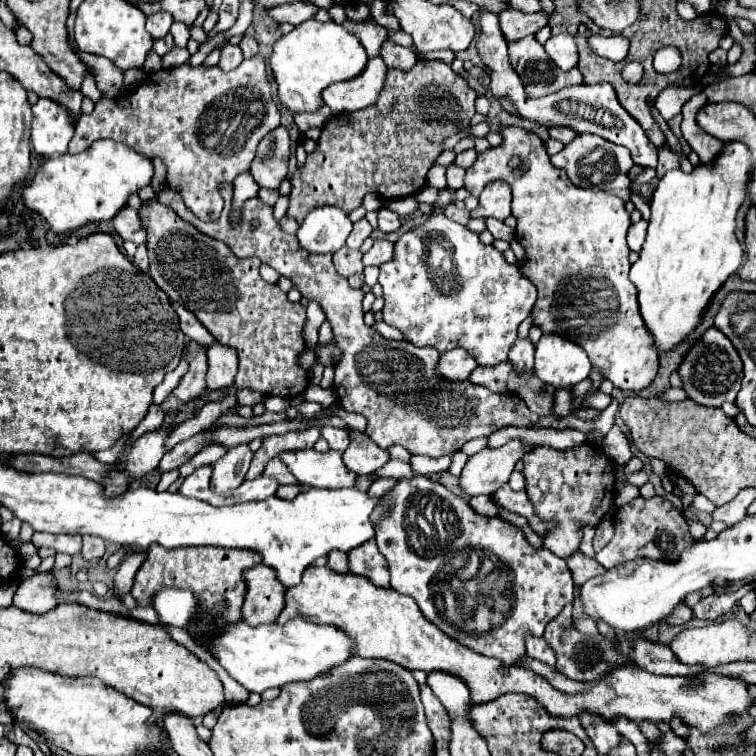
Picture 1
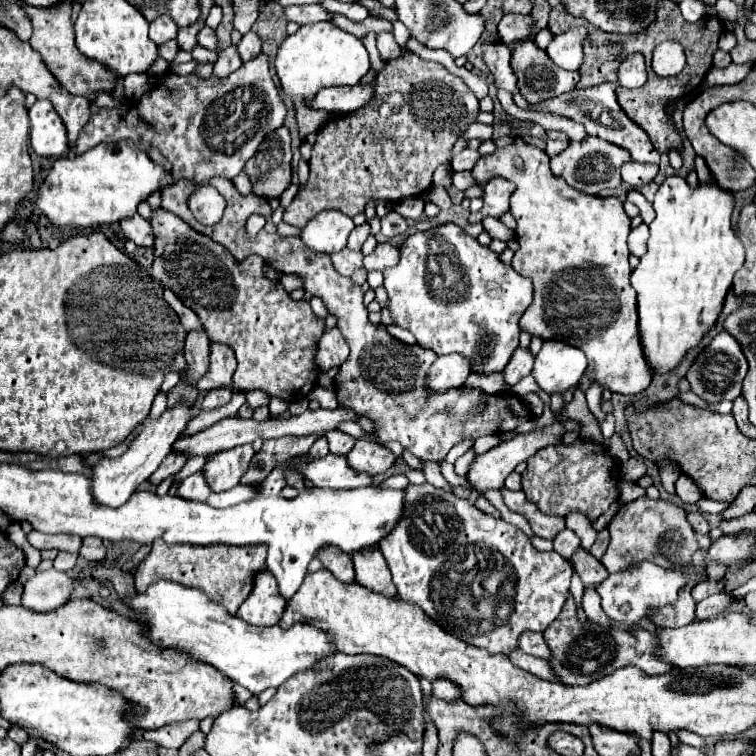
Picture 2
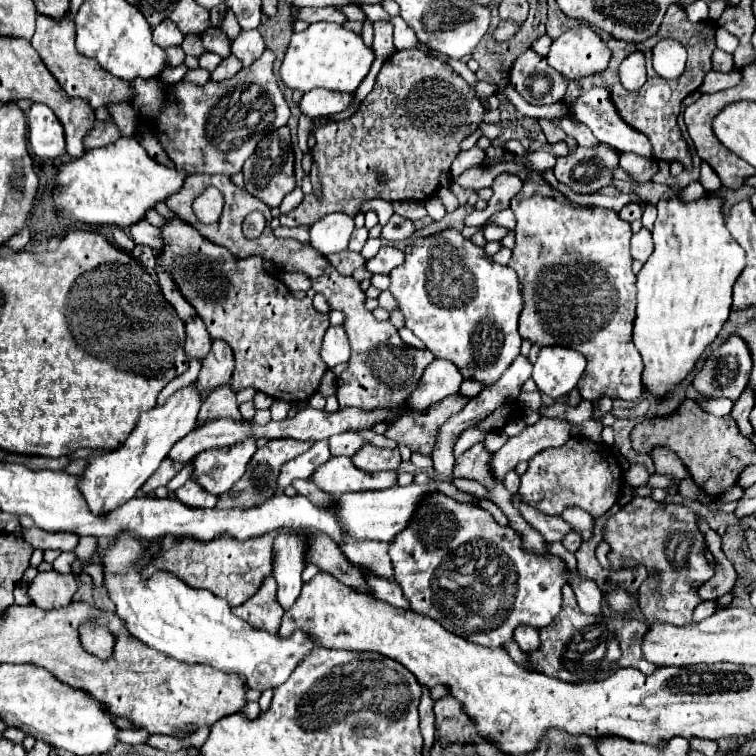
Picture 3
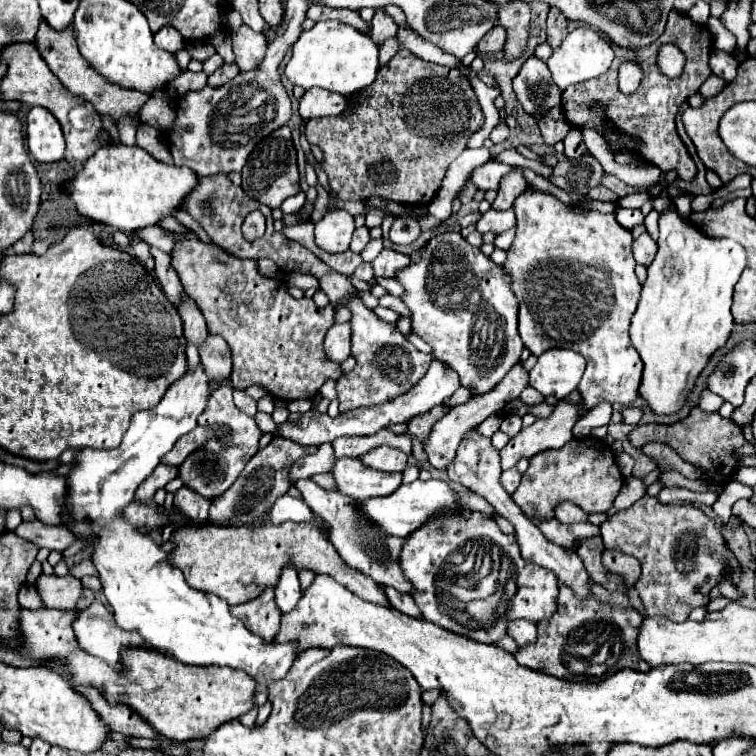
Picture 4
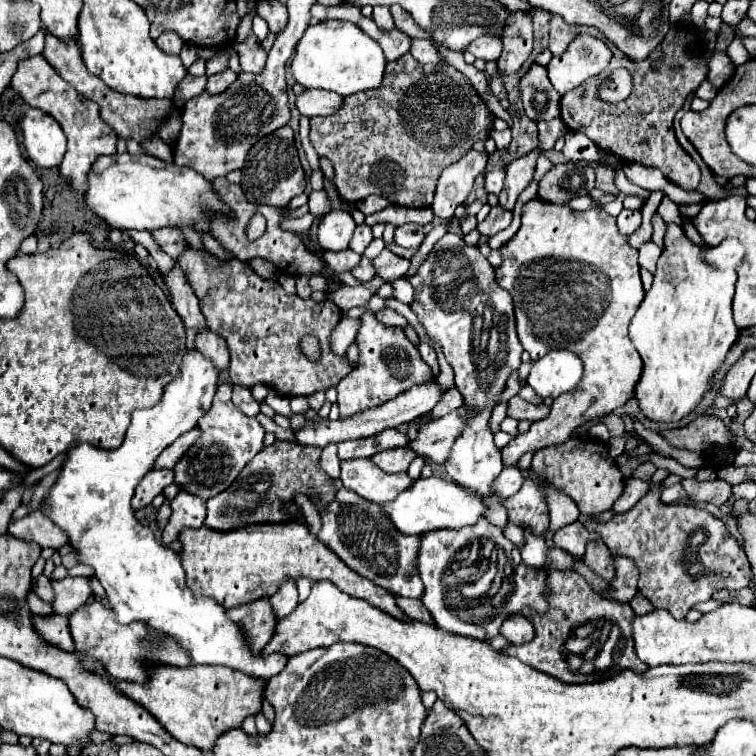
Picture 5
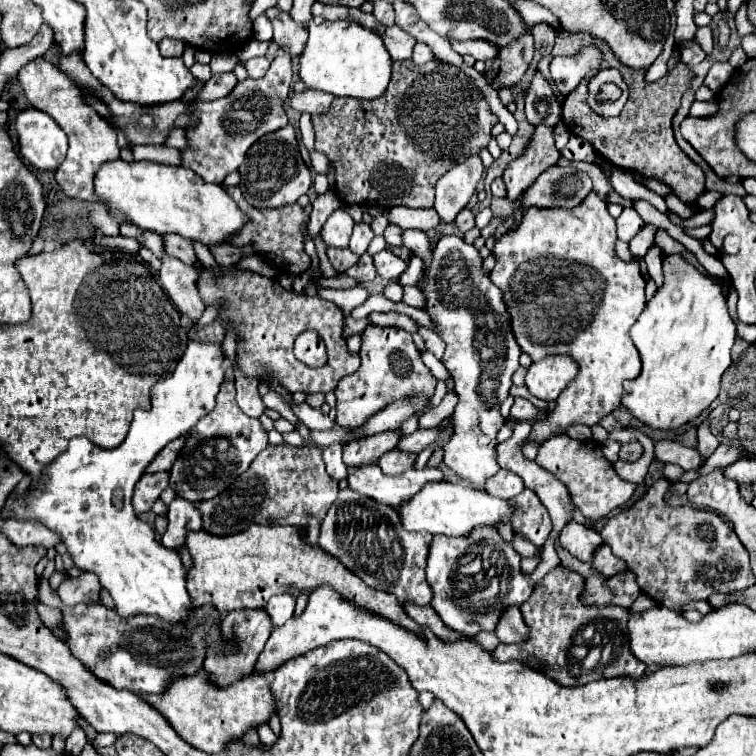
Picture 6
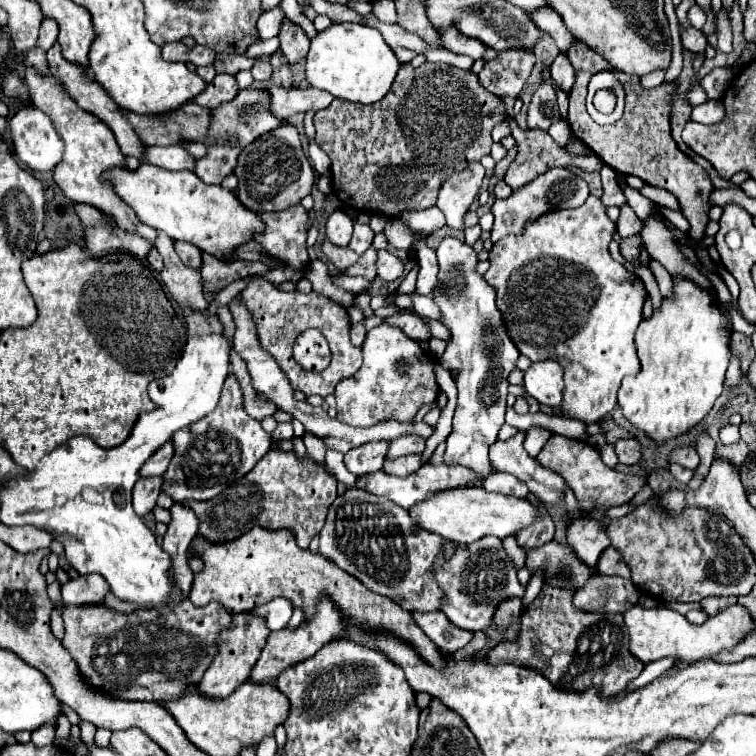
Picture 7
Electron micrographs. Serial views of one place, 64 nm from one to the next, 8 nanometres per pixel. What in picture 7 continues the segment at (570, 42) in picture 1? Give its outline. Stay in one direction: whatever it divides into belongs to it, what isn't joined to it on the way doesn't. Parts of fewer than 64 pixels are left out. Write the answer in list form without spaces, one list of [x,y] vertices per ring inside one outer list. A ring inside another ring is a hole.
[[[560,54],[554,60],[554,64],[550,68],[550,73],[556,84],[566,93],[569,93],[574,85],[576,75],[570,60],[564,54]]]

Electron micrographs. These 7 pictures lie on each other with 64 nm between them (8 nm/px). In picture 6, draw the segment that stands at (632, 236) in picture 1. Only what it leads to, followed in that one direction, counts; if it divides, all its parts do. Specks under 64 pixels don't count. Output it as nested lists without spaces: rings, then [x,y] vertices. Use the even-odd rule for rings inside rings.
[[[656,246],[648,248],[646,266],[648,266],[648,274],[652,276],[652,280],[656,282],[656,286],[662,286],[662,282],[664,282],[664,278],[662,278],[662,254],[658,252]]]

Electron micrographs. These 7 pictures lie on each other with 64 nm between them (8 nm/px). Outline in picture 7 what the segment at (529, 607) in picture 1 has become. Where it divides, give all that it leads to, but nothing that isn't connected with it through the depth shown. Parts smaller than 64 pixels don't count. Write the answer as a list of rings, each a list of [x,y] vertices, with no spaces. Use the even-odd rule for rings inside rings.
[[[494,536],[476,540],[466,548],[458,546],[450,560],[438,558],[434,562],[434,572],[440,588],[446,594],[442,612],[450,618],[454,626],[470,632],[488,628],[500,602],[510,596],[524,596],[524,586],[516,578],[516,568],[506,556],[502,542]]]

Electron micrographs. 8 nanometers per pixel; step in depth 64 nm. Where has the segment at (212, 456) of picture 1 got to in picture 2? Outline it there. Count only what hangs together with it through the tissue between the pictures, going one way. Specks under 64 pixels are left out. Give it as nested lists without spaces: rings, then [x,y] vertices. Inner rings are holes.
[[[201,455],[188,458],[182,470],[175,475],[174,482],[181,482],[192,474],[201,471],[210,456],[211,455]]]

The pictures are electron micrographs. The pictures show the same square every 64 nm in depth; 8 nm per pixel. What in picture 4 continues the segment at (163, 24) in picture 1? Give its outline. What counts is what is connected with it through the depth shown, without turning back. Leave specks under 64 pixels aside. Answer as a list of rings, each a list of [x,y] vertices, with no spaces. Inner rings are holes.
[[[166,26],[158,34],[154,34],[154,42],[156,42],[158,48],[162,48],[166,52],[172,52],[172,54],[182,48],[182,36],[172,26]]]

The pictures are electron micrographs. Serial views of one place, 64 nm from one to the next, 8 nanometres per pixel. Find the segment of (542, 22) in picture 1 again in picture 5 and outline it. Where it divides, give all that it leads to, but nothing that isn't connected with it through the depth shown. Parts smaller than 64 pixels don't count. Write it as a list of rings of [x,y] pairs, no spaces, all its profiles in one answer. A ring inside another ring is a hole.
[[[480,36],[478,40],[474,40],[470,46],[468,46],[468,52],[474,54],[476,58],[482,58],[486,62],[494,62],[498,56],[500,56],[500,50],[502,50],[502,40],[496,38],[496,36]]]

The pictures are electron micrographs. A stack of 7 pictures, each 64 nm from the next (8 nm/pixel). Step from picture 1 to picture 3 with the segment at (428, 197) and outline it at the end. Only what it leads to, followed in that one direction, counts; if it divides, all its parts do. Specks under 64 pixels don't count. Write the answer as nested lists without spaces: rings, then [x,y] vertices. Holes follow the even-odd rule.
[[[440,187],[436,194],[434,194],[434,196],[432,197],[442,200],[447,212],[453,212],[453,210],[455,210],[459,206],[455,195],[451,192],[449,188]]]

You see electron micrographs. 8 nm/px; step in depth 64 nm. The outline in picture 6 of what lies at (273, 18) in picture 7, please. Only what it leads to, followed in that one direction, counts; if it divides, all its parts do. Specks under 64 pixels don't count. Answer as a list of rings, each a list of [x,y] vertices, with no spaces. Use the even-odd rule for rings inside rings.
[[[264,14],[254,20],[254,38],[272,40],[272,22]]]

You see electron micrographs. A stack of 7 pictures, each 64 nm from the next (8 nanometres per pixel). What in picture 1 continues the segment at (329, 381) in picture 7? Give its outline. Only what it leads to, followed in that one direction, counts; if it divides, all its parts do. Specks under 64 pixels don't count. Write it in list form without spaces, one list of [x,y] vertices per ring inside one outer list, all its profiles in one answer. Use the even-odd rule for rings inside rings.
[[[158,200],[144,202],[140,210],[140,218],[148,232],[150,276],[154,278],[154,282],[168,294],[172,302],[178,302],[186,310],[194,312],[196,318],[216,338],[216,342],[236,348],[240,366],[238,366],[234,386],[238,390],[242,388],[258,390],[264,396],[274,394],[282,398],[288,398],[288,396],[294,398],[294,394],[304,394],[310,382],[310,374],[308,370],[302,370],[298,366],[298,354],[306,348],[306,342],[302,336],[304,324],[306,324],[306,308],[300,302],[292,304],[276,284],[268,284],[260,278],[258,258],[254,256],[244,260],[236,258],[226,244],[198,232],[192,224],[178,218],[174,210],[160,204]]]

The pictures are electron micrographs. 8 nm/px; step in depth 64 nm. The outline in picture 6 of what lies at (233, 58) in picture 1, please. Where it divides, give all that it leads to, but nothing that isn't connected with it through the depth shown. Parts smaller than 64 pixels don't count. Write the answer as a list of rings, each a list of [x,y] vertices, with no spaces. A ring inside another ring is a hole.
[[[232,72],[214,74],[208,82],[204,82],[204,86],[200,88],[196,100],[212,102],[212,100],[218,100],[218,98],[224,98],[226,94],[230,94],[230,90],[234,90],[236,84],[238,84],[238,80],[236,80],[236,76]]]

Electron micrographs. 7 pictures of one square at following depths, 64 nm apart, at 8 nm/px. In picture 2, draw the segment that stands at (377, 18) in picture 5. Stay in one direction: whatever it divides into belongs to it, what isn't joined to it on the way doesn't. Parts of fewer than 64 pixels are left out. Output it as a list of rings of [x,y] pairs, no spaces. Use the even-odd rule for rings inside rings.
[[[380,32],[378,38],[376,38],[376,44],[378,44],[380,58],[384,62],[388,62],[392,58],[400,58],[400,54],[402,54],[402,48],[396,46],[396,42],[394,42],[394,38],[392,38],[390,32]]]

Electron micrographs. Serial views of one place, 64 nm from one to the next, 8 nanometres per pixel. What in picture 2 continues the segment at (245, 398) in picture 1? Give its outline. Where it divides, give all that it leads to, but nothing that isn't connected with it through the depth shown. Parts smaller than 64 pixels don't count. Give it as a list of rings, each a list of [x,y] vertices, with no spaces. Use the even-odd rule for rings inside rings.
[[[252,390],[252,392],[246,392],[246,398],[248,398],[248,404],[252,408],[258,408],[258,406],[268,406],[270,402],[270,396],[266,392],[260,392],[260,390]]]

